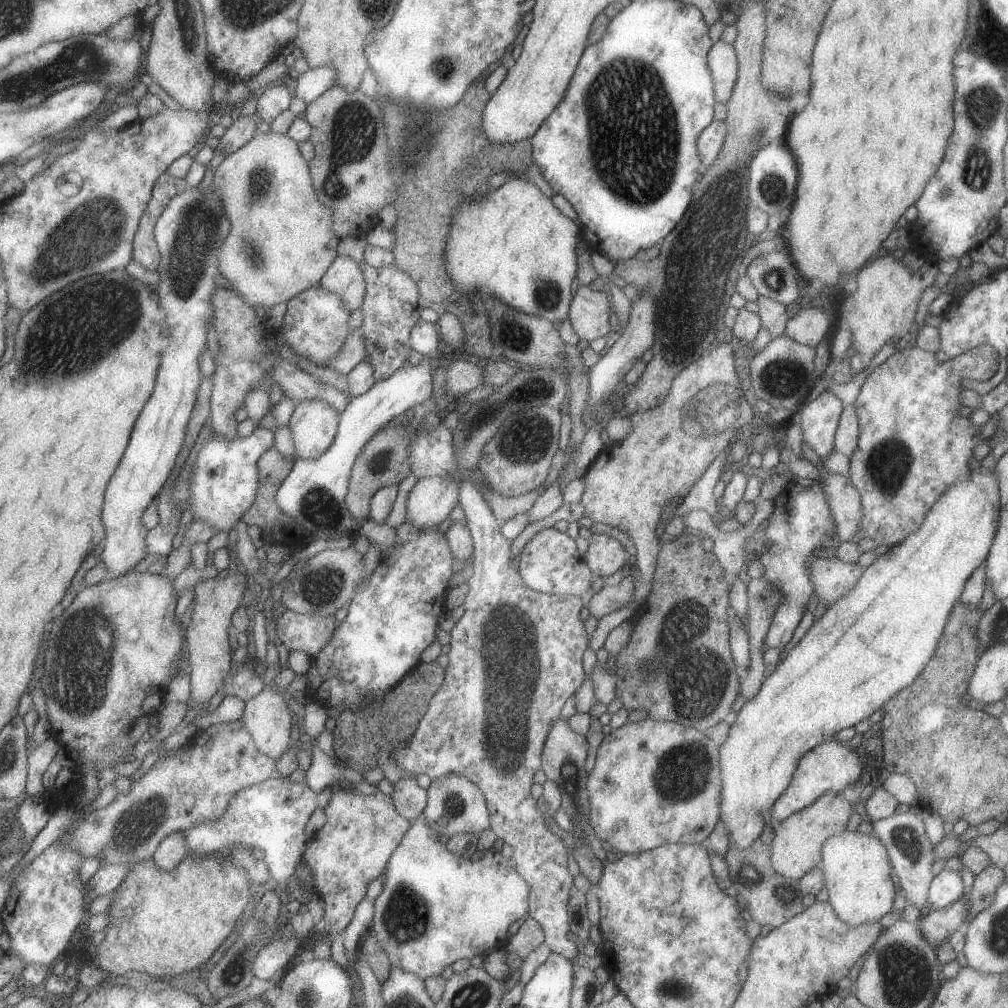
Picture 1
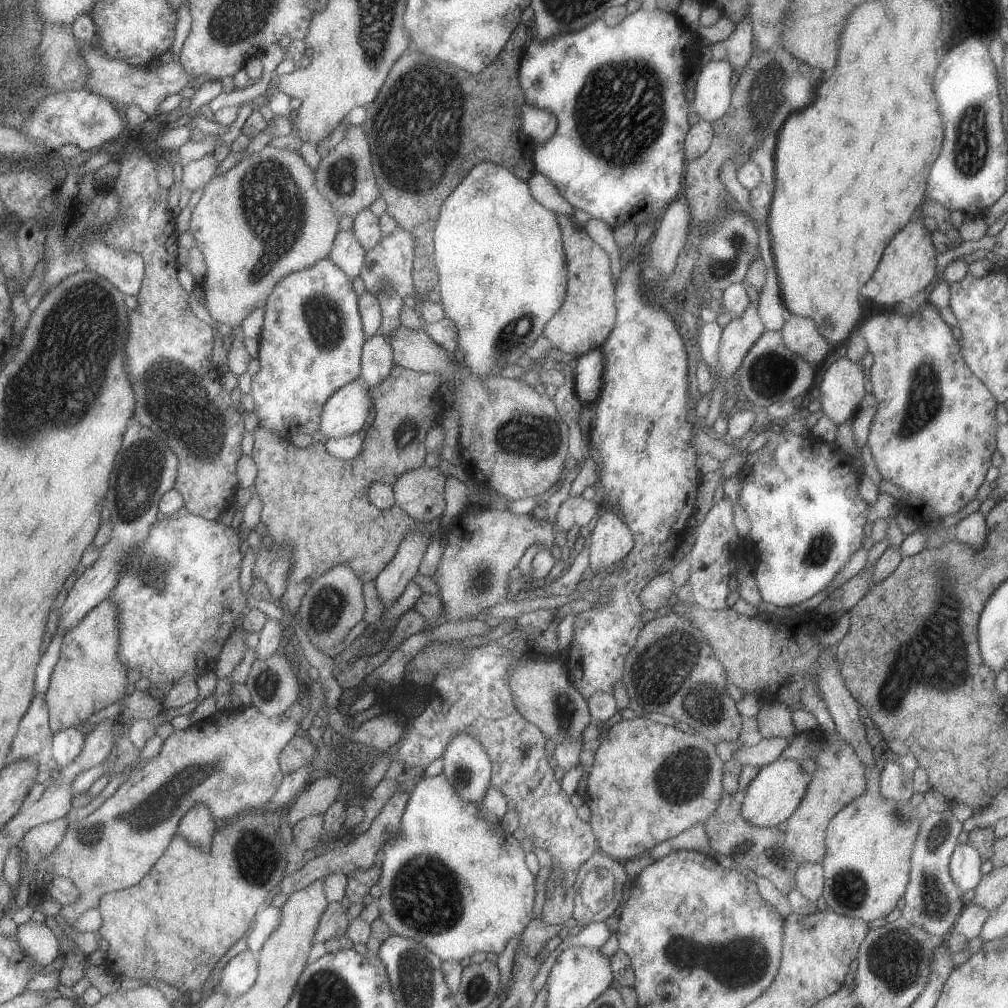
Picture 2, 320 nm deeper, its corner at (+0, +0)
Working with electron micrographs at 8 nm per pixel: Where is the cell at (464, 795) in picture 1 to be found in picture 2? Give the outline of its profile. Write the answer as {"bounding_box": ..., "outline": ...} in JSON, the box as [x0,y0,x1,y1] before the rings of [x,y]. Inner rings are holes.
{"bounding_box":[445,734,492,802],"outline":[[[459,734],[453,741],[450,741],[445,759],[447,760],[445,774],[451,778],[456,790],[459,790],[460,794],[470,802],[482,802],[488,785],[491,784],[492,774],[492,761],[482,743],[471,734]]]}

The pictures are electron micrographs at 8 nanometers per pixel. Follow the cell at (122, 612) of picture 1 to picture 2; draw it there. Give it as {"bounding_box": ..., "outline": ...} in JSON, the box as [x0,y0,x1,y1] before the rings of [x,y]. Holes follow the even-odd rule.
{"bounding_box":[46,598,133,734],"outline":[[[110,598],[97,606],[76,630],[72,629],[64,637],[60,659],[46,693],[56,734],[80,723],[84,724],[97,712],[116,702],[125,702],[133,686],[128,683],[131,670],[121,661],[120,649],[119,606]]]}

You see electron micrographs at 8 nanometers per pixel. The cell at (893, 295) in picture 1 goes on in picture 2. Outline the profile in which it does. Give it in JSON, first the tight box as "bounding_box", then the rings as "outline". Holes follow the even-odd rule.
{"bounding_box":[872,213,937,306],"outline":[[[917,213],[886,245],[883,257],[873,278],[880,285],[880,292],[872,301],[880,306],[896,306],[900,302],[915,303],[934,284],[937,250],[932,243],[932,232],[924,225],[924,216]]]}

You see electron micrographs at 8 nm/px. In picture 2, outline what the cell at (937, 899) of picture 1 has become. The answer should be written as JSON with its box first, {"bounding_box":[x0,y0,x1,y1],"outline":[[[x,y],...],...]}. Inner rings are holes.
{"bounding_box":[950,843,984,895],"outline":[[[972,843],[959,844],[952,853],[950,872],[964,895],[973,893],[982,878],[980,866],[984,862]]]}

